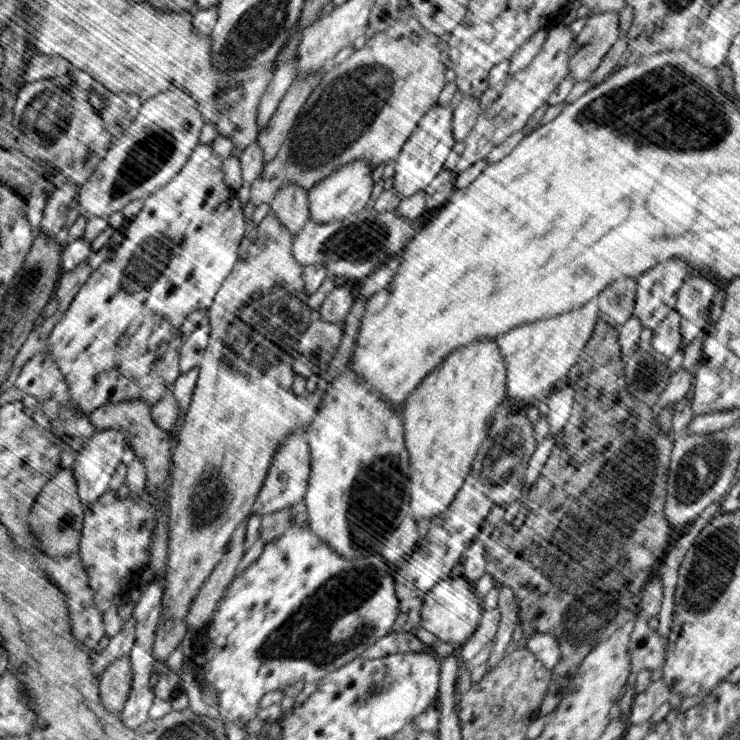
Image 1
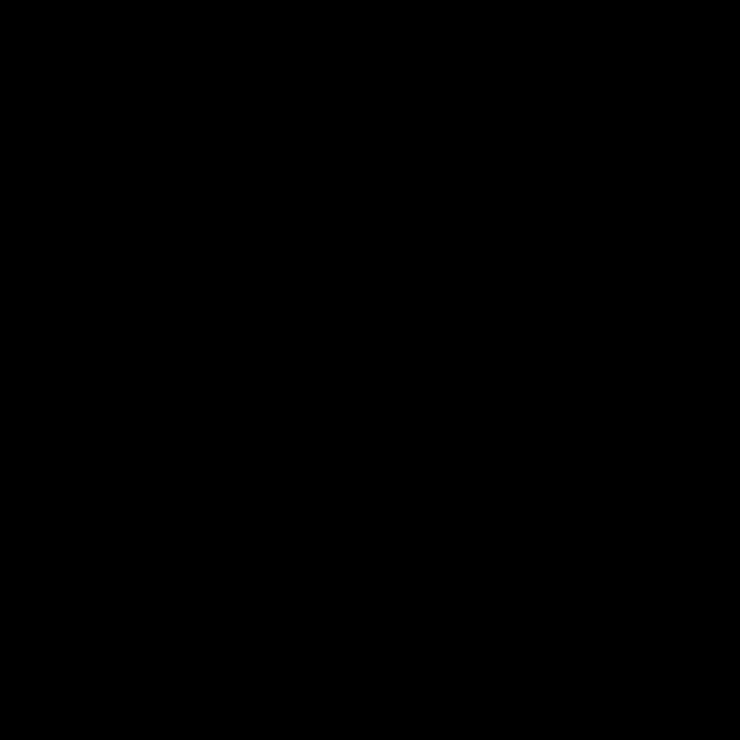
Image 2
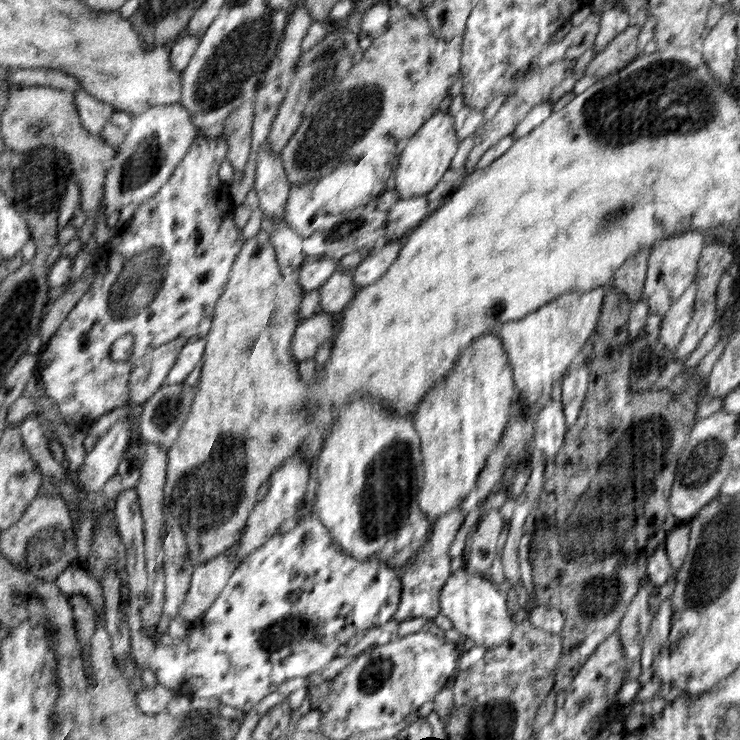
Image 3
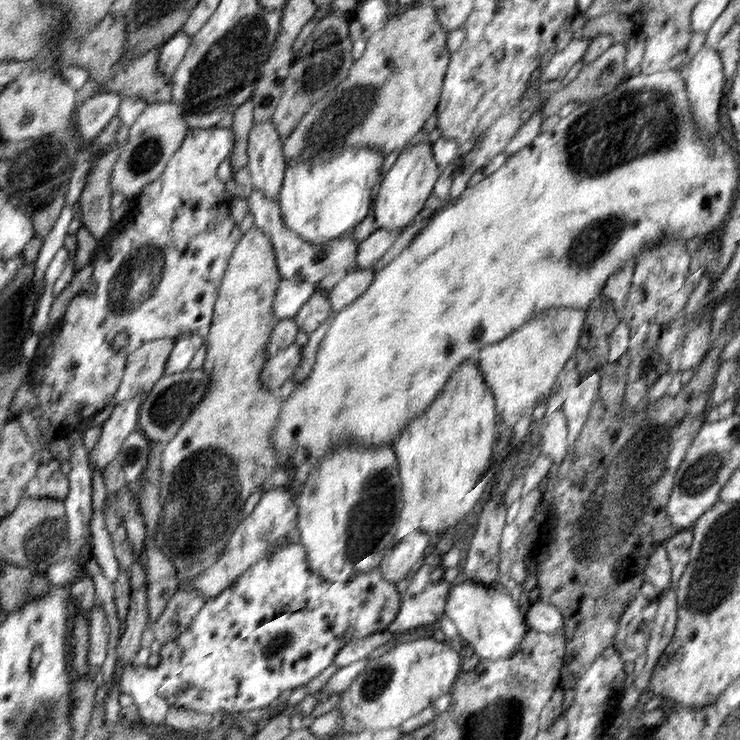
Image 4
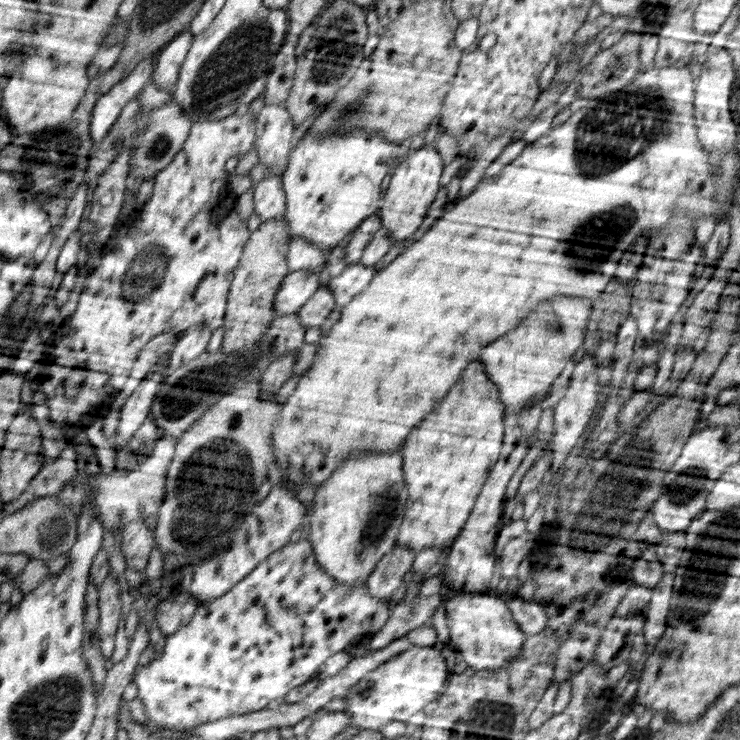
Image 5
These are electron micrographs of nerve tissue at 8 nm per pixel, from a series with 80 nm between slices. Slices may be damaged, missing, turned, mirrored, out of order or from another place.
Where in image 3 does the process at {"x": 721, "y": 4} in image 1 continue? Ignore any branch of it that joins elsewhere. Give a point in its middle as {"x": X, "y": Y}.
{"x": 720, "y": 48}

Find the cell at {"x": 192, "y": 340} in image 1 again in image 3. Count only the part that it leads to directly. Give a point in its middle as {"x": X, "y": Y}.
{"x": 193, "y": 353}

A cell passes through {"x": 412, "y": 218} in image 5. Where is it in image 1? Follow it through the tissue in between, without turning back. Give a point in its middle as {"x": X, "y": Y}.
{"x": 425, "y": 153}

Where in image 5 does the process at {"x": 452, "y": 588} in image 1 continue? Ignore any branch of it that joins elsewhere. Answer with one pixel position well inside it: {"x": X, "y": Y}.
{"x": 482, "y": 628}

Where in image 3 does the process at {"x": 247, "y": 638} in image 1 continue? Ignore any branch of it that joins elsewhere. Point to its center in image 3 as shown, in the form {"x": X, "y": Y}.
{"x": 289, "y": 607}

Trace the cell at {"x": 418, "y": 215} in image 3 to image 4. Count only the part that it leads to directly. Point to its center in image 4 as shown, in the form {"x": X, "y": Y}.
{"x": 371, "y": 250}

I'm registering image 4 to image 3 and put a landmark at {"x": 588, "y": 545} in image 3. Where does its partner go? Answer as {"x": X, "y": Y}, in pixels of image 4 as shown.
{"x": 590, "y": 552}

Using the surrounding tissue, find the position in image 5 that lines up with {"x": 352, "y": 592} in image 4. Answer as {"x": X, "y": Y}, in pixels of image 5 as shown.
{"x": 342, "y": 599}

